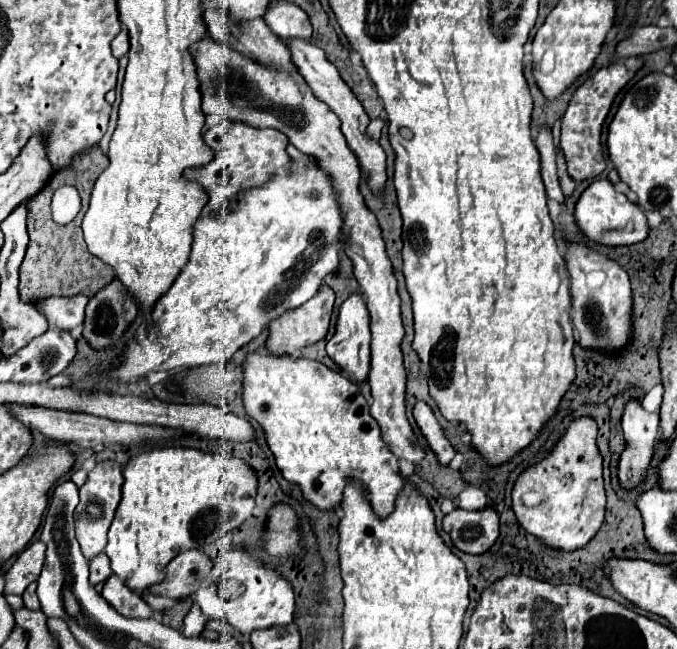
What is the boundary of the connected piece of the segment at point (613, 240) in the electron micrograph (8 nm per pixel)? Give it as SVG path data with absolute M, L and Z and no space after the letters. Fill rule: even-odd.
M593 180L579 196L573 216L581 234L591 242L597 242L603 246L637 244L637 242L643 242L649 232L645 214L639 210L639 206L631 202L625 194L617 192L609 180Z

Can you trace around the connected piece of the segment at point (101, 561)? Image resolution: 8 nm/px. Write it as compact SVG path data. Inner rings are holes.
M97 554L89 560L89 568L91 568L91 582L93 584L99 584L99 582L105 582L109 576L111 576L111 562L107 558L107 554Z

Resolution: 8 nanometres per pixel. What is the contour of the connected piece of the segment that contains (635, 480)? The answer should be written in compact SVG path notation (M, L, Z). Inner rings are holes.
M631 398L625 404L621 424L627 440L627 450L621 454L619 460L619 480L623 488L633 488L641 482L643 474L649 468L651 454L659 438L659 412L647 412L641 406L641 400Z

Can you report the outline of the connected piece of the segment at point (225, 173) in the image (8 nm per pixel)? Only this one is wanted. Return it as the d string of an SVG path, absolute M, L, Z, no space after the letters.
M221 120L217 126L209 128L203 136L205 144L213 150L211 162L197 168L187 168L185 178L201 184L203 192L209 196L205 210L209 214L225 212L227 204L237 198L239 192L261 188L279 168L289 168L291 158L287 154L289 138L275 128L253 128L237 120Z

